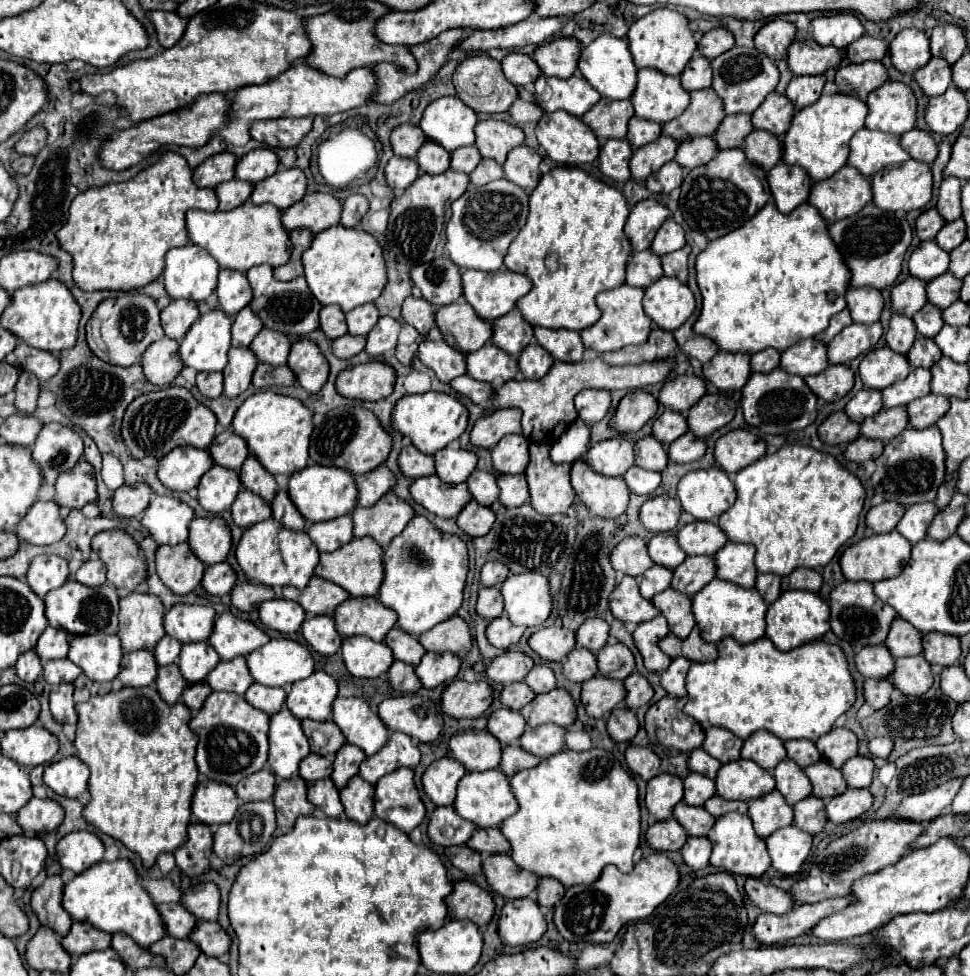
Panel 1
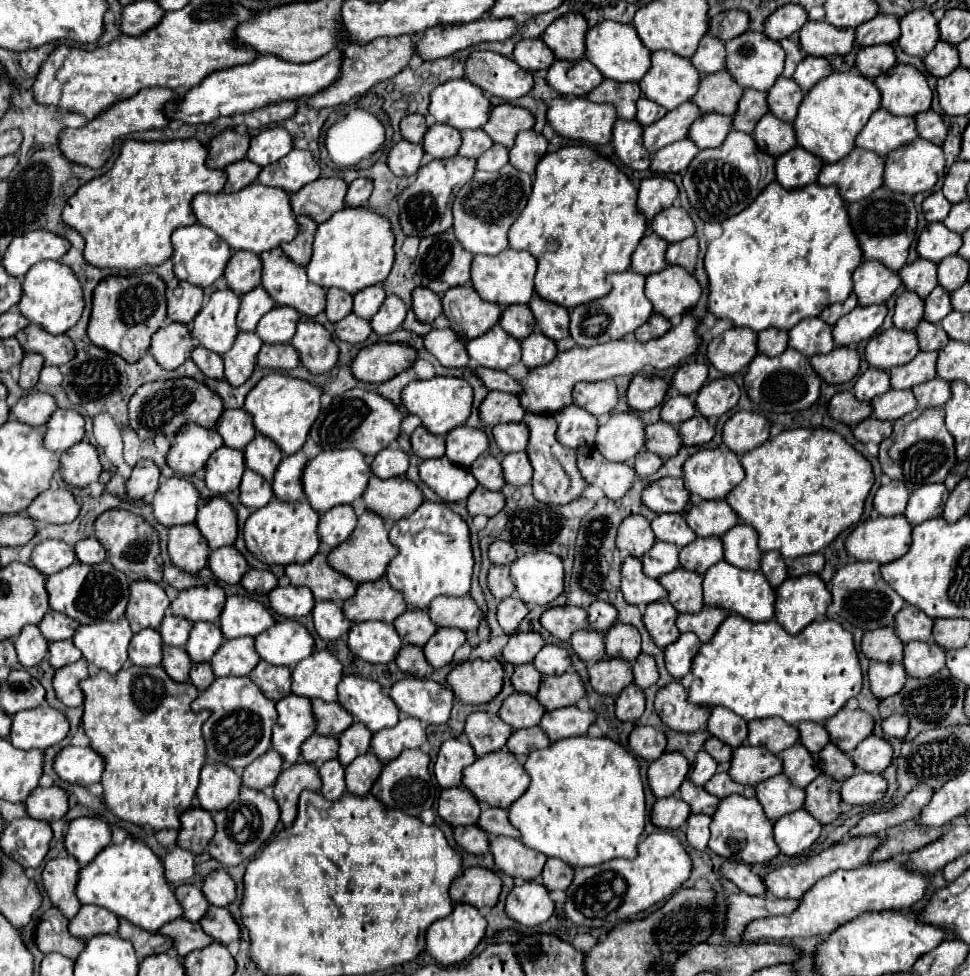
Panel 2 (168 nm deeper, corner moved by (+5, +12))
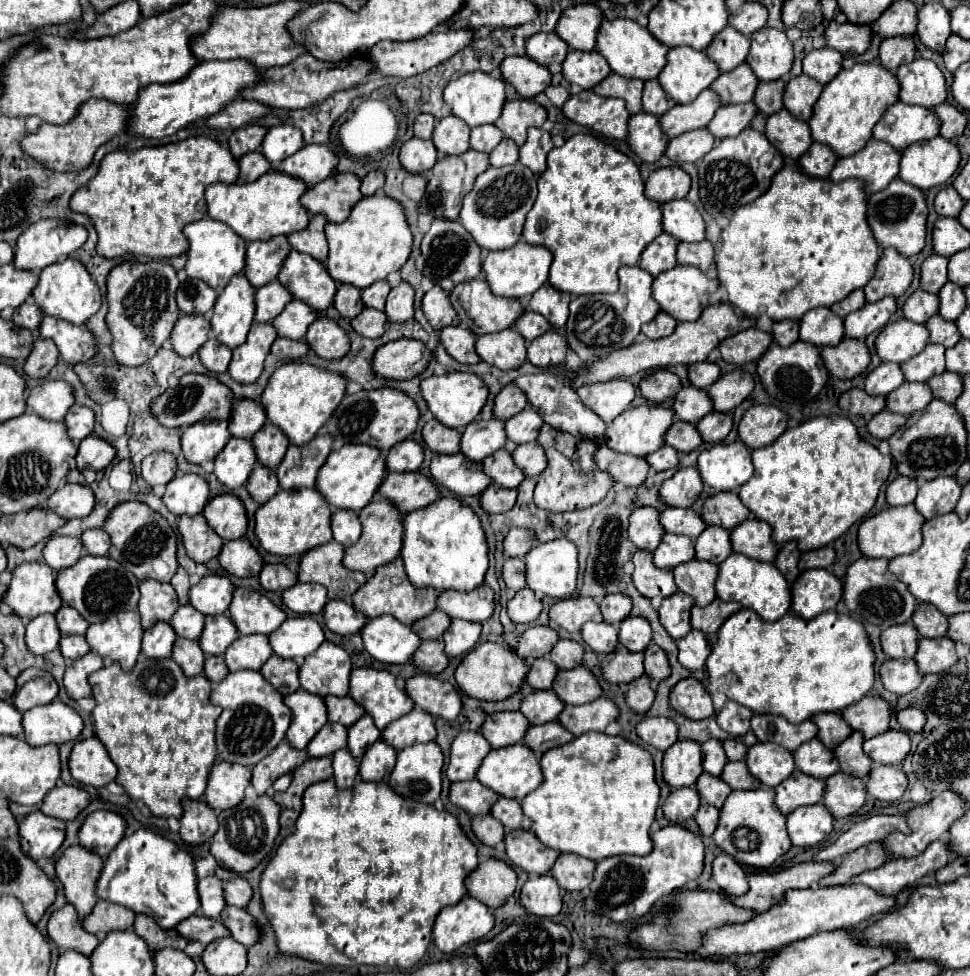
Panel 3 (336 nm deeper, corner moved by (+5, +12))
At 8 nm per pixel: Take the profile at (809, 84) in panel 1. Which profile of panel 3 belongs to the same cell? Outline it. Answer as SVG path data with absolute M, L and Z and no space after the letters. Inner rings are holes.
M820 48L812 50L804 58L804 74L814 76L820 84L828 84L840 70L842 70L844 54L836 52L834 48Z

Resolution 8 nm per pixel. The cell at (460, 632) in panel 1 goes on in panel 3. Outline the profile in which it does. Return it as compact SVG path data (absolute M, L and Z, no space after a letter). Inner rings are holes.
M480 584L478 588L470 592L456 592L456 590L444 590L438 596L438 608L442 612L448 612L452 618L472 620L472 622L484 622L492 616L492 600L494 590Z

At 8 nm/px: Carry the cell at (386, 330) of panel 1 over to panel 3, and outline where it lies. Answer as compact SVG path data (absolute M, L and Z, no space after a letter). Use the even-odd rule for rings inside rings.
M402 280L396 288L392 288L384 312L390 322L410 320L414 316L414 288Z

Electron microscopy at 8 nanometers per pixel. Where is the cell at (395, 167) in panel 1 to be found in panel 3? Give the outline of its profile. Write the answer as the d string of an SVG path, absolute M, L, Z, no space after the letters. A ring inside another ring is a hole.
M412 138L404 142L400 150L400 162L404 170L412 174L424 174L436 164L438 150L432 144L432 140L422 140L422 138Z

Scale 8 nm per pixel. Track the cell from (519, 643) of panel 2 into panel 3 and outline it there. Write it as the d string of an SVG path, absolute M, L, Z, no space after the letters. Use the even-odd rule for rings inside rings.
M530 626L520 636L516 652L528 660L536 660L540 656L546 656L558 640L558 630L554 630L552 626Z

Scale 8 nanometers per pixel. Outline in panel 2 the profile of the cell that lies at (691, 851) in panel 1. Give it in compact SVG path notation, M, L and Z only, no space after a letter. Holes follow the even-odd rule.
M690 814L686 826L686 840L694 850L704 850L710 840L710 816L704 814Z

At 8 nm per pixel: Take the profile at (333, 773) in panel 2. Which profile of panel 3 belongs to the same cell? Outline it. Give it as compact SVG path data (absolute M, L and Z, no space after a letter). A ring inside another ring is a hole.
M348 748L338 750L334 754L332 768L334 768L334 782L338 788L350 788L354 784L358 776L358 762L354 756L350 756Z

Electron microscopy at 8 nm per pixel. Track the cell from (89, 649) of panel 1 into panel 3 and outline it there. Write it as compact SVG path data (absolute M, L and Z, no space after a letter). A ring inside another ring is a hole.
M132 610L118 612L110 620L92 624L86 632L86 640L92 652L112 662L120 662L124 672L134 668L136 658L142 650L142 636L144 628L140 624L140 614Z

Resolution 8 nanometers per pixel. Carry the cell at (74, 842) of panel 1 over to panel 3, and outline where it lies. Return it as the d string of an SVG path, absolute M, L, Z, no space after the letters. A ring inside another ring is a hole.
M96 810L84 820L78 838L84 848L106 858L112 848L116 848L116 844L124 838L124 832L126 820L120 814L110 810Z

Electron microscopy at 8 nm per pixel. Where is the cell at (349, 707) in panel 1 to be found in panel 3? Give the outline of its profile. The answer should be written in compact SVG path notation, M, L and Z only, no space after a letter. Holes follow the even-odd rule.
M356 668L350 674L350 696L374 718L378 730L408 714L414 708L404 688L396 686L396 676L376 668Z

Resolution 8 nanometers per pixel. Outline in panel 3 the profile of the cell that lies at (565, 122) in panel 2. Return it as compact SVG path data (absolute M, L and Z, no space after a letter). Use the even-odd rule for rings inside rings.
M582 90L582 94L572 94L562 110L568 120L588 126L606 138L624 140L628 136L630 112L624 100L602 98L592 90Z

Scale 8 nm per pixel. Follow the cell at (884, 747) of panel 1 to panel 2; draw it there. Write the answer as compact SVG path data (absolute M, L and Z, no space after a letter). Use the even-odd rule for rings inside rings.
M894 714L882 720L882 732L886 738L902 738L908 732L908 718Z

